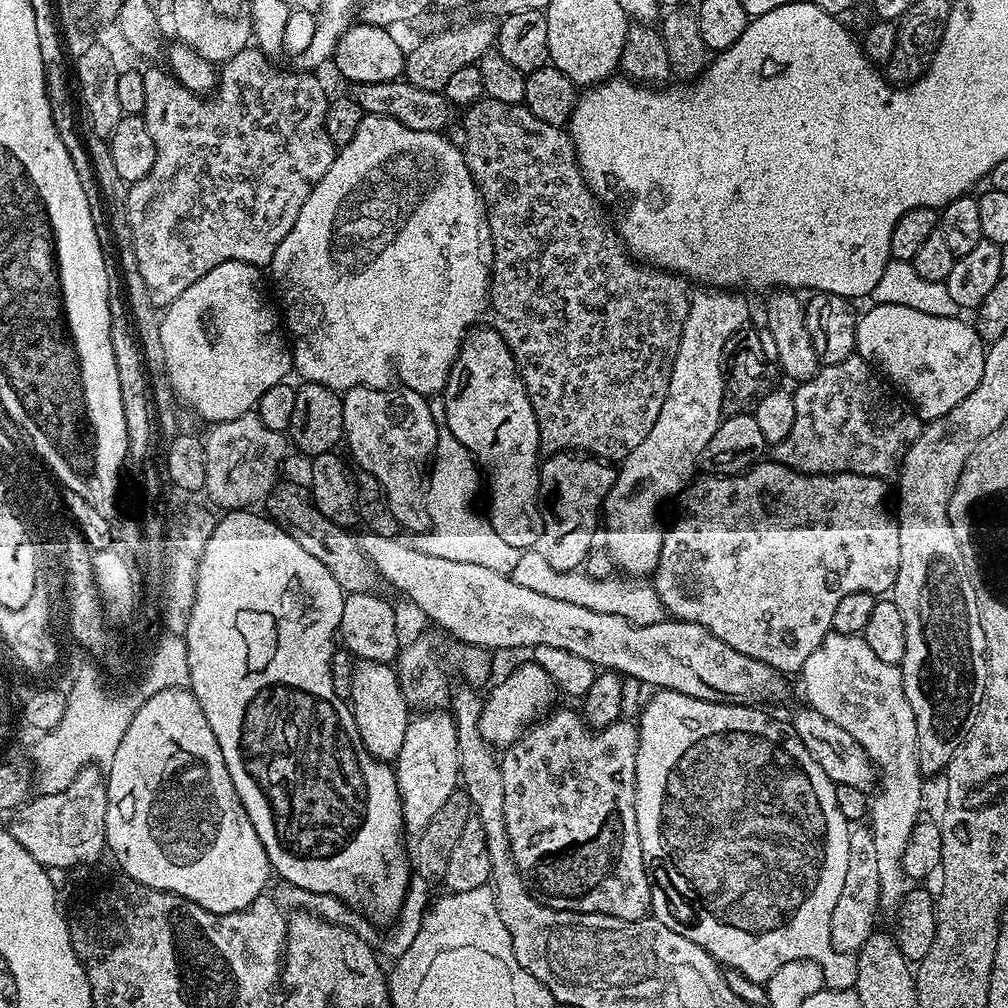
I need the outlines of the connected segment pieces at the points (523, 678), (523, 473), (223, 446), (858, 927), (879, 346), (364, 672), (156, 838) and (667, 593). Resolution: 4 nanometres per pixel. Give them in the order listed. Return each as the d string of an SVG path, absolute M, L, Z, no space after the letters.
M519 663L505 680L493 683L492 693L483 697L480 710L480 733L485 742L503 750L523 736L529 726L537 723L553 707L552 684L554 688L553 677L552 680L548 677L542 665Z
M477 326L464 337L462 346L452 363L452 368L448 372L448 381L444 387L442 399L444 401L444 409L446 410L448 429L452 431L454 438L458 438L458 442L462 442L462 446L466 446L466 450L472 454L477 465L482 469L483 475L486 477L486 492L488 488L487 520L492 523L494 530L498 530L499 536L508 545L521 550L535 549L544 539L544 515L540 513L540 464L538 463L538 459L536 460L536 455L541 455L542 452L540 435L538 434L538 422L534 418L534 410L530 406L530 398L526 394L520 372L516 368L516 359L510 354L506 342L496 333L495 328L491 326Z
M249 414L246 416L239 416L233 420L221 420L219 422L213 423L212 428L208 432L208 436L203 437L204 442L204 453L206 454L206 482L203 486L203 491L208 492L208 496L216 504L221 504L221 509L224 510L248 510L253 506L256 506L256 503L267 501L268 495L271 494L272 489L276 487L278 483L278 477L276 475L280 472L280 463L284 460L284 440L286 444L285 433L275 432L274 430L266 430L266 426L262 426L259 416L255 414Z
M856 826L849 831L848 837L850 838L850 866L846 866L846 883L842 886L842 894L838 894L834 914L830 914L830 942L834 950L838 950L841 954L859 952L866 938L870 938L877 927L876 912L881 911L874 833L871 827Z
M872 304L869 309L856 322L855 355L883 373L890 384L892 379L891 387L901 388L908 395L907 403L921 421L937 420L942 418L942 414L950 414L950 410L954 410L954 406L958 406L958 402L962 402L974 390L974 386L982 382L986 345L976 333L975 323L968 321L967 324L960 316L938 318L938 314L922 314L922 310L910 310L910 306Z
M357 659L354 663L354 683L350 686L352 717L360 731L360 743L376 760L395 761L406 738L410 709L402 694L400 678L392 664Z
M187 687L166 688L158 690L147 697L137 707L130 726L126 726L126 734L122 734L122 742L118 742L118 750L114 750L114 758L106 768L106 783L108 785L108 805L106 806L106 830L104 839L107 851L112 852L116 864L123 875L129 880L138 882L147 888L173 892L214 914L230 914L250 906L259 896L265 895L269 887L270 865L268 855L254 834L254 826L238 798L238 790L234 790L234 782L230 782L230 770L226 770L226 762L222 758L222 750L218 750L218 738L214 738L214 730L210 730L210 722L206 722L206 714L202 714L202 706L198 706L198 698Z
M761 462L749 468L747 472L742 472L738 476L721 476L719 474L701 475L699 479L688 485L682 493L682 501L684 500L684 509L680 512L680 517L673 522L664 533L664 541L662 542L662 554L658 558L658 566L650 577L650 583L656 589L658 598L662 602L665 613L669 617L685 620L686 622L694 622L698 626L702 626L706 630L710 630L710 634L714 634L714 638L722 638L722 642L726 642L726 646L734 646L734 650L738 650L738 654L746 654L750 658L758 658L760 662L766 662L771 668L776 668L782 674L788 672L799 673L804 667L806 658L810 658L810 654L814 654L814 650L818 650L818 646L827 638L828 633L832 631L832 619L834 618L834 610L838 607L838 602L842 602L842 598L846 598L846 594L858 594L859 592L871 592L873 594L891 593L894 582L898 578L898 562L902 554L902 546L900 545L900 521L888 509L888 488L883 479L879 476L859 476L858 474L850 474L843 472L837 476L811 476L805 472L796 472L793 468L788 468L785 464L775 462Z

